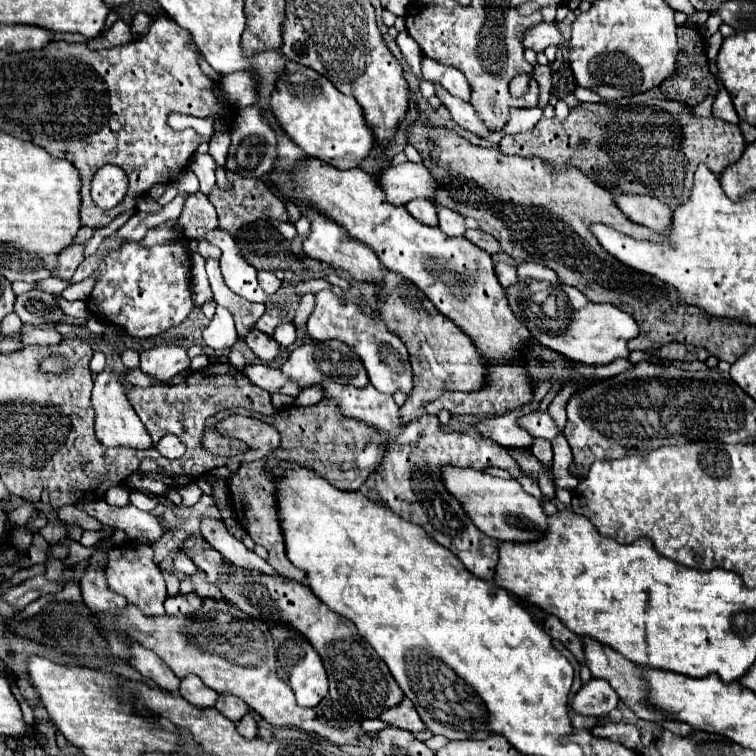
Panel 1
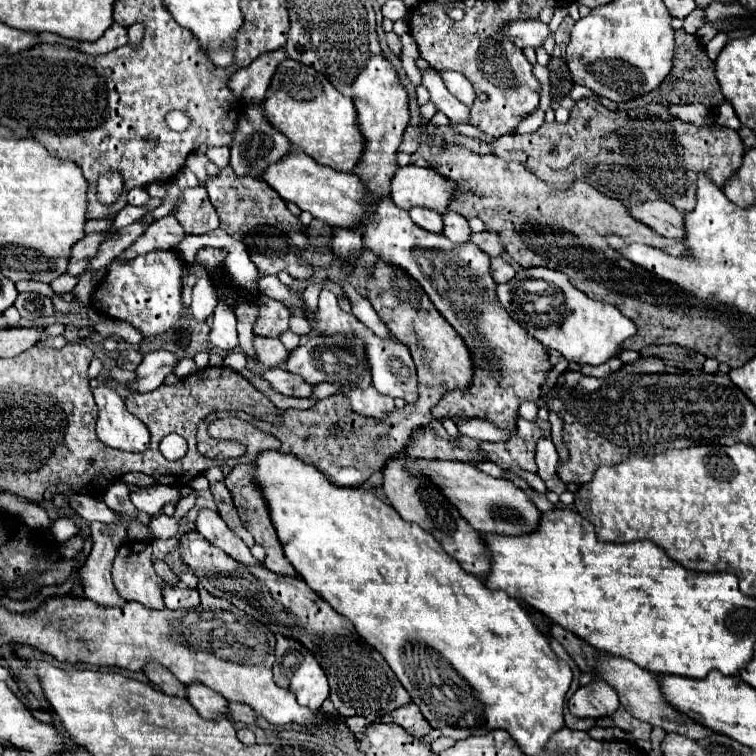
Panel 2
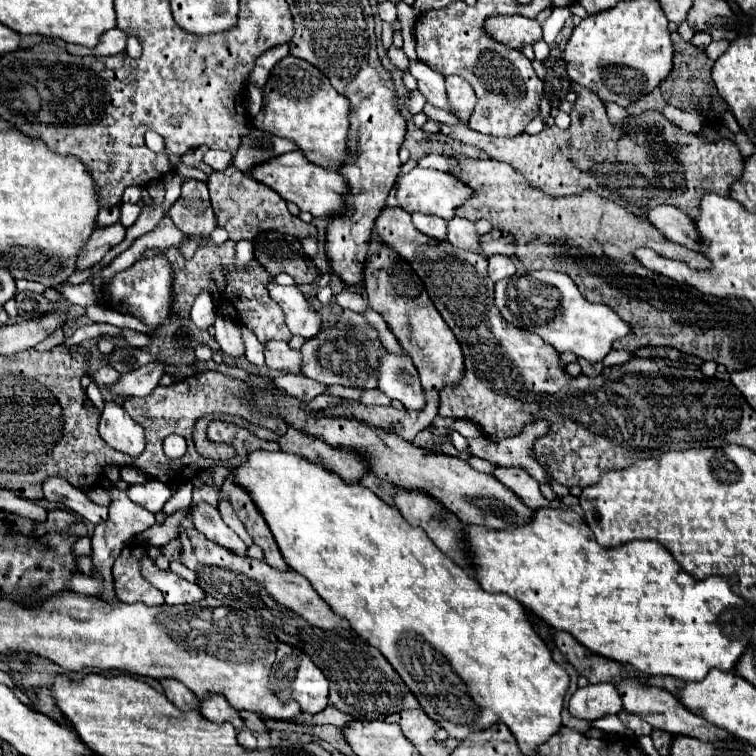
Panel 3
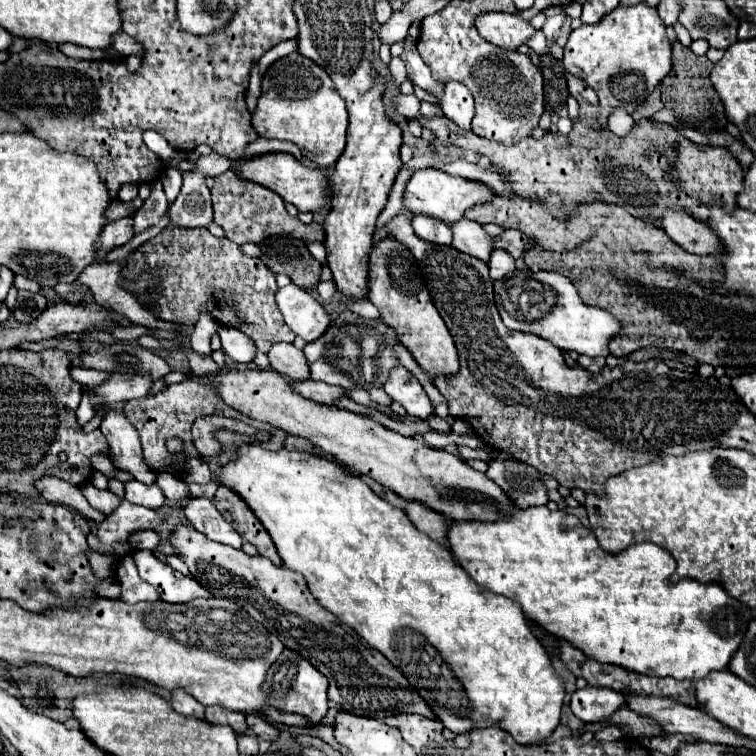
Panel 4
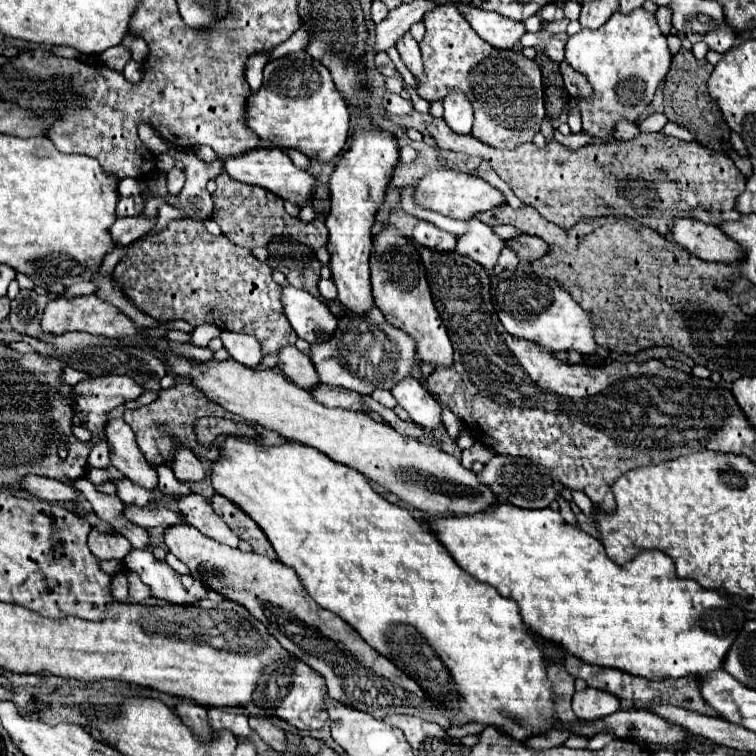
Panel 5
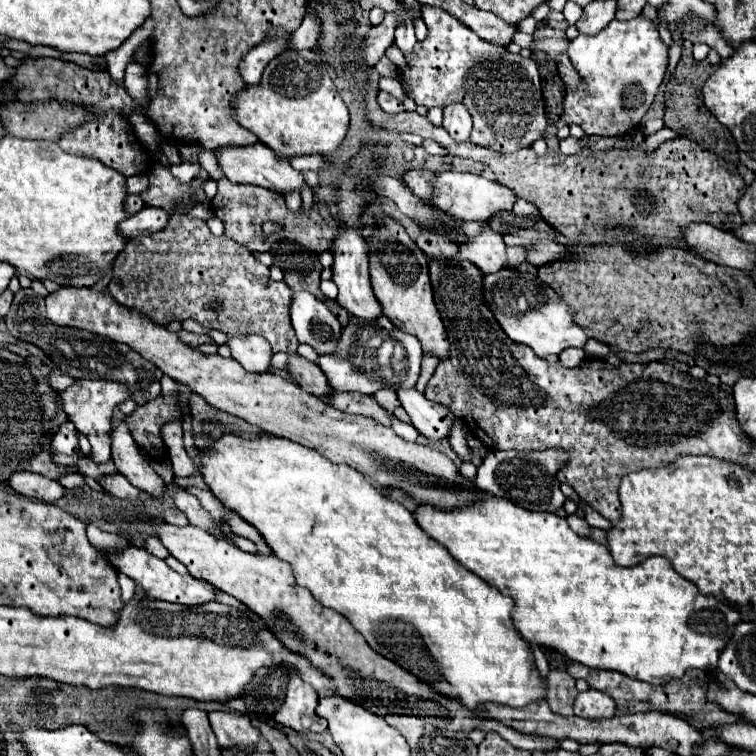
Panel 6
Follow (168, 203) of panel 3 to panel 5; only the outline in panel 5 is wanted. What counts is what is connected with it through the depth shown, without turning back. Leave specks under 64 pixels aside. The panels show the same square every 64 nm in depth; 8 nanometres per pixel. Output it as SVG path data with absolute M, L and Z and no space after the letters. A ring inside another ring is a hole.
M180 168L168 170L168 172L166 172L166 180L168 180L168 190L170 190L172 194L180 192L182 186L184 186L184 170L180 170Z

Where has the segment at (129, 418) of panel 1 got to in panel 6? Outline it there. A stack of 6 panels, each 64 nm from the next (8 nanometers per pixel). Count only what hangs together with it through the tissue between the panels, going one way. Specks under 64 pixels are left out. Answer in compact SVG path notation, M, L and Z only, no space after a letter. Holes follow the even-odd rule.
M118 424L112 432L112 462L116 464L118 472L124 474L136 488L152 494L154 498L162 498L164 482L154 472L150 462L144 458L144 454L138 450L130 430L126 424Z

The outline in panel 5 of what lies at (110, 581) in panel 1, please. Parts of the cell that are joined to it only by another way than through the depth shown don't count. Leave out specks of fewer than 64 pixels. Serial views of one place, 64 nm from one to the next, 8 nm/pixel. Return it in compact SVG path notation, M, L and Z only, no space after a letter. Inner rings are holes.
M124 572L126 578L128 578L128 602L142 602L146 598L152 598L150 594L150 588L136 576L136 572Z

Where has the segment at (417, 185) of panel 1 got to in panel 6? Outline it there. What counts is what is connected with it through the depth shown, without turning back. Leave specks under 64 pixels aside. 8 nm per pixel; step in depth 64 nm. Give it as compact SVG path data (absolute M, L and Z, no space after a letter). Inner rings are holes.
M438 172L434 180L434 196L432 206L438 210L444 210L446 214L454 216L456 220L488 220L498 210L512 210L512 204L516 200L516 194L498 184L490 182L484 176L478 174L464 174L464 172Z

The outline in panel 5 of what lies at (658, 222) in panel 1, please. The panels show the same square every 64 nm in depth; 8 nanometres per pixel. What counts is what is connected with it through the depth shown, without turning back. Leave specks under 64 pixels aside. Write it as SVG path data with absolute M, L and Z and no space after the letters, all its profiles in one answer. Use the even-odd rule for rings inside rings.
M676 218L670 234L674 242L702 260L730 264L742 258L740 246L712 224L704 224L692 218Z

